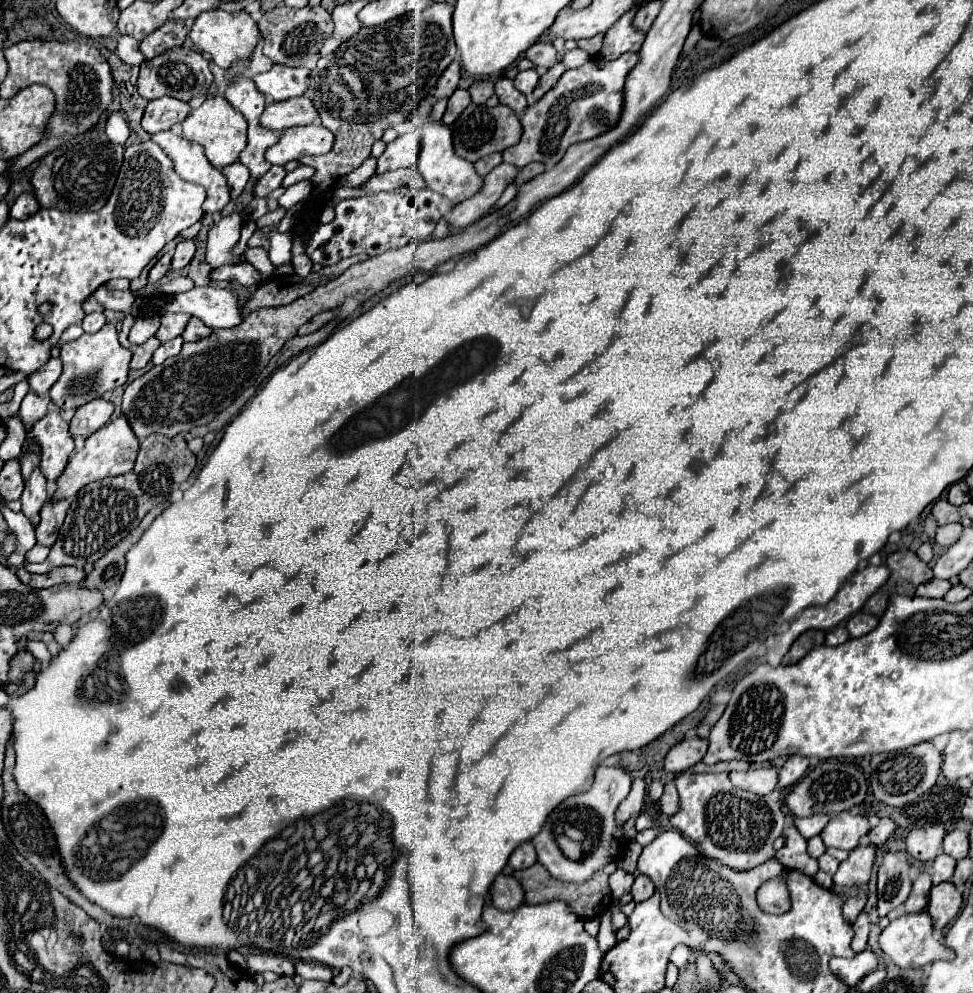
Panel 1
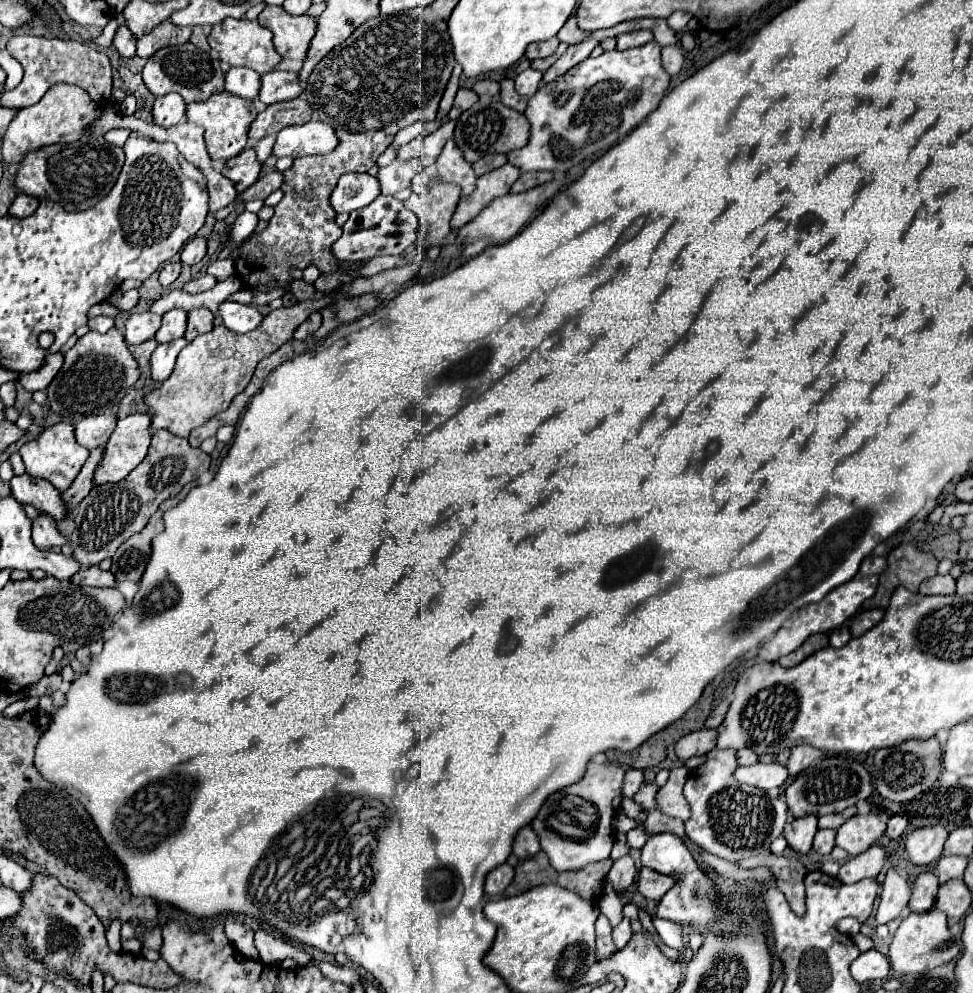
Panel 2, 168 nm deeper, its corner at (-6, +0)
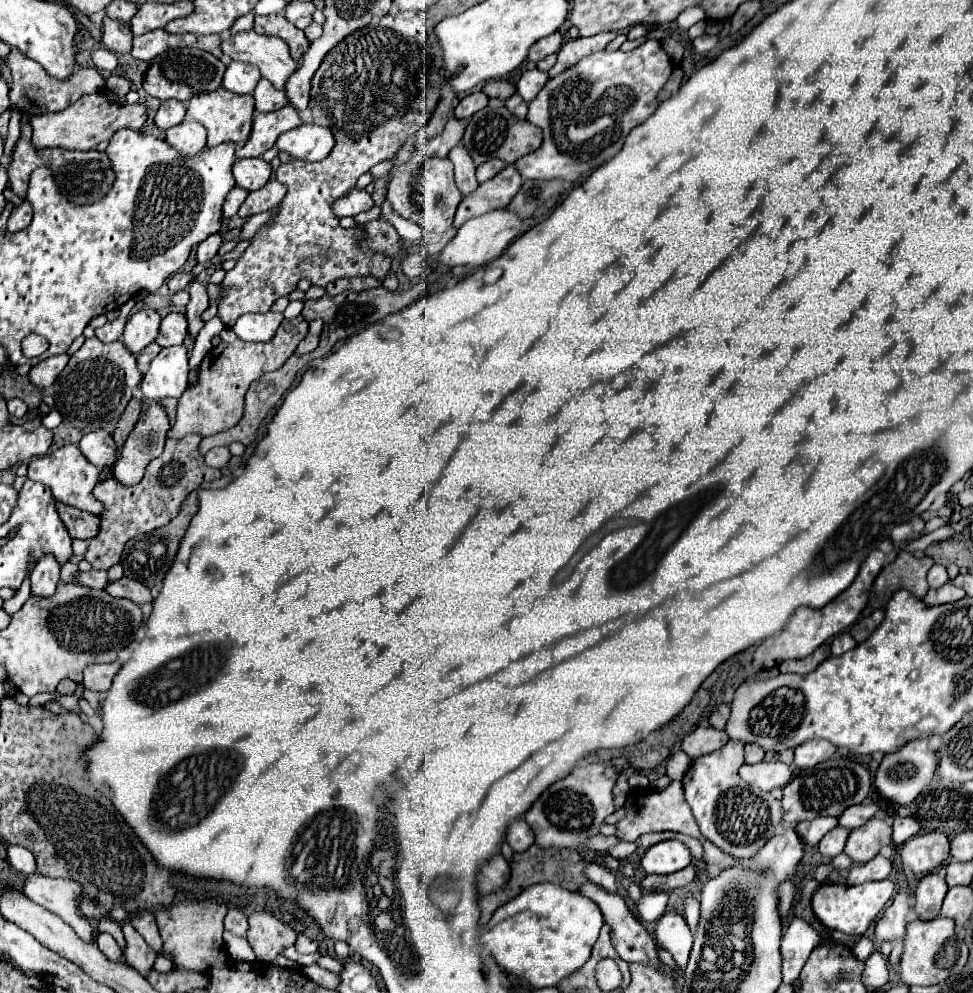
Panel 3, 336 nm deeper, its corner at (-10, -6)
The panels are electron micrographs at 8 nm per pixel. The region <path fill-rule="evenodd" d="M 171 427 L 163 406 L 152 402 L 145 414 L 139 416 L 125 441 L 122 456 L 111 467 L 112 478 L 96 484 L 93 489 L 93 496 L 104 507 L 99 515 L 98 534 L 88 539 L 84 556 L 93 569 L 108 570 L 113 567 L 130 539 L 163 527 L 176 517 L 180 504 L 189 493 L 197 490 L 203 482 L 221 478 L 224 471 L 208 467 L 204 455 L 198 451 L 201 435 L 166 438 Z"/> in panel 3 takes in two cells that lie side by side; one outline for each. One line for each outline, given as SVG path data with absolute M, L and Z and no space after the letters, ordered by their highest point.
M152 402L145 414L139 416L139 420L135 423L131 433L129 433L129 437L125 441L122 456L111 467L113 469L112 479L116 483L120 483L120 485L133 486L139 484L148 463L161 455L166 442L166 433L171 427L172 425L169 423L163 406L157 402Z
M197 434L186 435L181 439L166 438L161 455L148 463L139 484L120 485L112 478L96 484L92 493L103 505L104 510L99 515L98 534L88 539L84 556L93 569L108 570L113 567L120 560L130 539L163 527L176 517L180 504L189 493L197 490L203 482L221 478L224 471L208 467L204 455L199 453L198 445L201 440L201 435Z

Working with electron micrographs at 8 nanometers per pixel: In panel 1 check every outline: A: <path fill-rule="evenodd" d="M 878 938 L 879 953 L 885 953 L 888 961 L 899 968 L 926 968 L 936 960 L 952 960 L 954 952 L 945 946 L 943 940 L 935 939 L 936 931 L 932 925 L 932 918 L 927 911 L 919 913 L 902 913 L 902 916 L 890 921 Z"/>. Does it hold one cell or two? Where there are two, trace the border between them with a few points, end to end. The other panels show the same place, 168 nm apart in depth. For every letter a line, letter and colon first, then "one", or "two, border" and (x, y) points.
A: one

